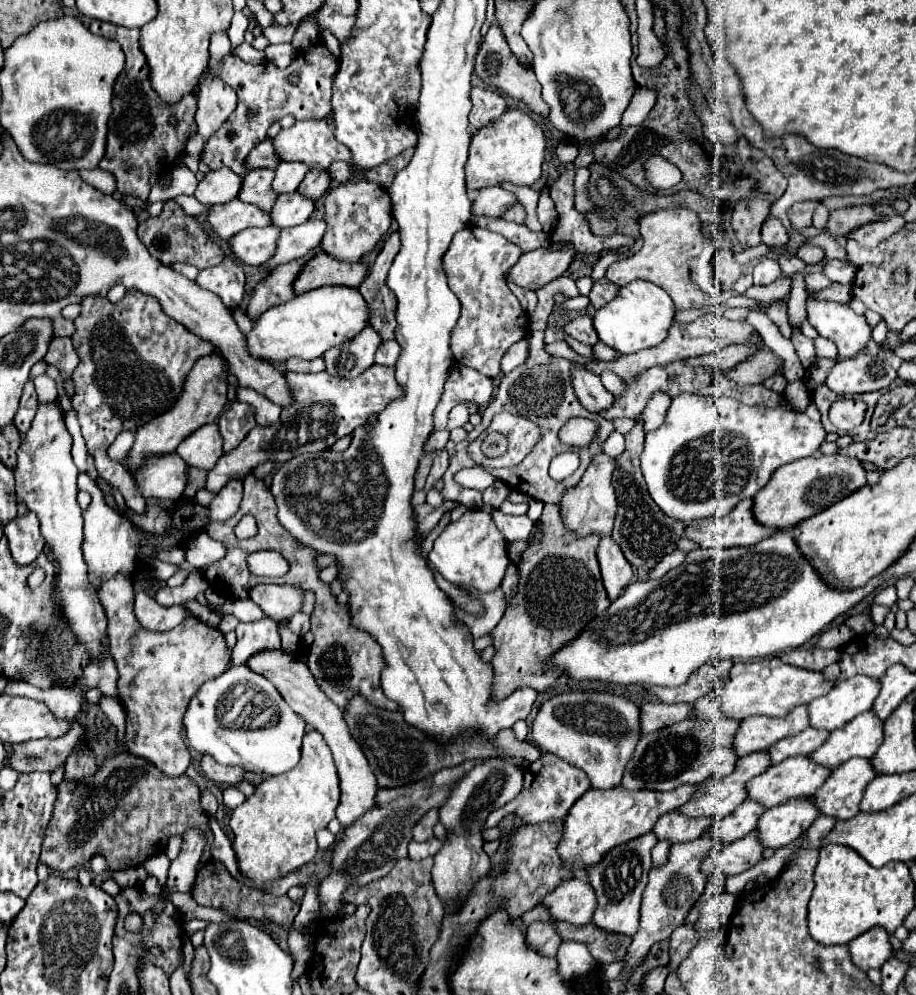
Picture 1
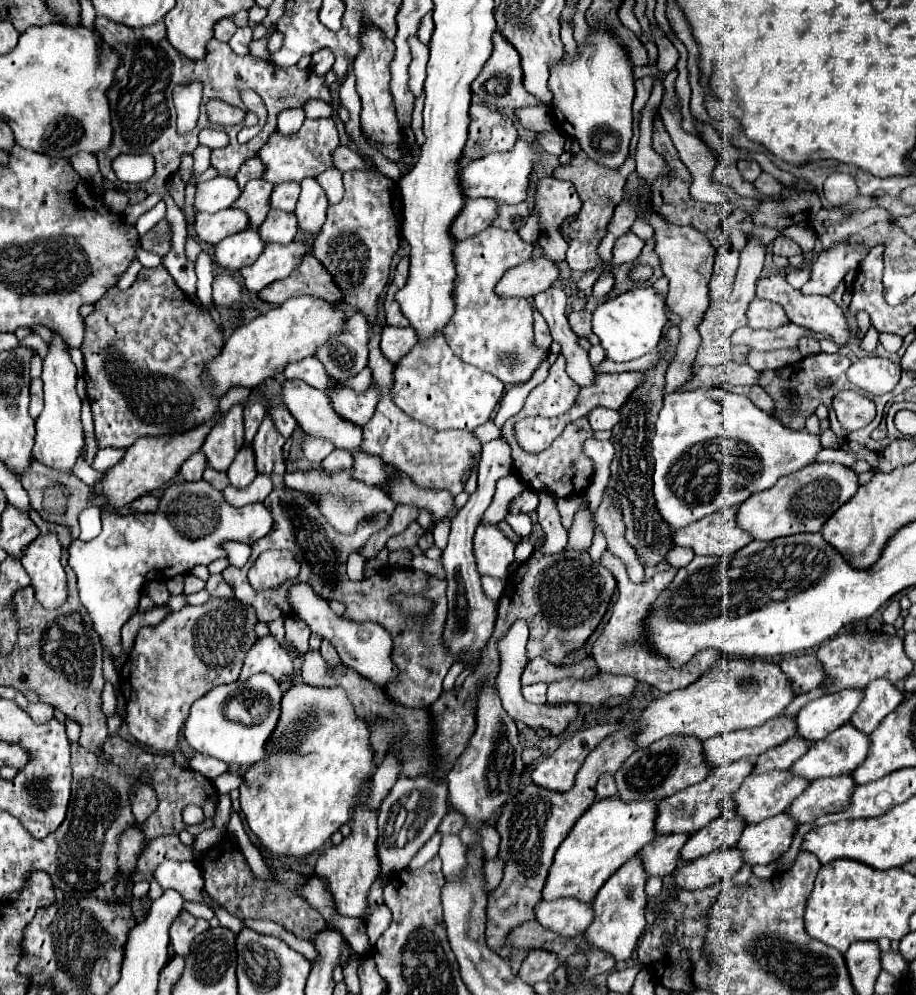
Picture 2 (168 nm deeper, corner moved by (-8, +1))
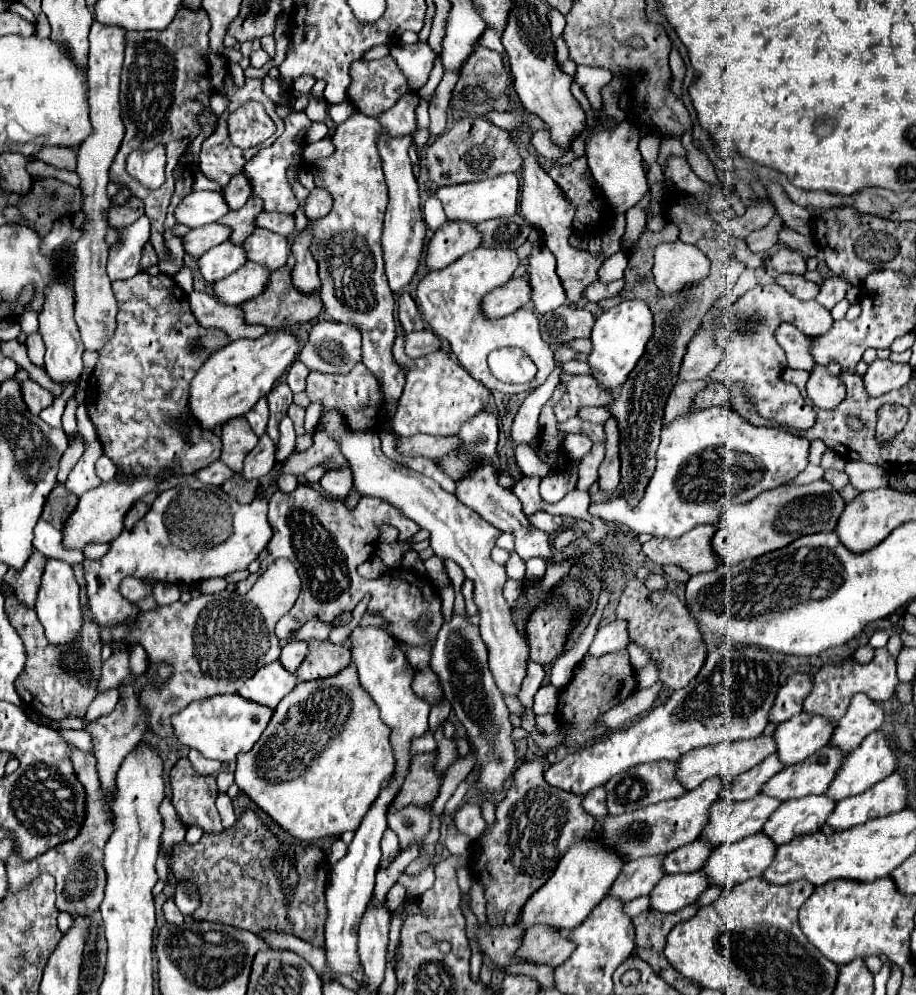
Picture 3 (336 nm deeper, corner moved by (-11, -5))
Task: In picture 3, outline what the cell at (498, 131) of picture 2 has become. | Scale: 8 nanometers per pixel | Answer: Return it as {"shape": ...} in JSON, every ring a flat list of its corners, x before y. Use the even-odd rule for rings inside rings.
{"shape":[[467,117,453,125,453,129,435,139,427,149,429,177,437,187,457,185,467,181,479,181,485,177,495,177,507,171,519,171,523,157,517,145,511,141,509,131,485,121,483,117]]}

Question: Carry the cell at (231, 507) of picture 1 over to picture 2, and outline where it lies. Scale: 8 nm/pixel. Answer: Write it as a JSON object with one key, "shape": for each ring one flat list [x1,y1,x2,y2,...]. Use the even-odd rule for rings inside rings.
{"shape":[[244,443,244,447,238,451,236,459,232,461,230,469,228,469,228,477,232,487,246,487,254,477,258,475,256,467,254,467,254,451,252,451,252,443]]}

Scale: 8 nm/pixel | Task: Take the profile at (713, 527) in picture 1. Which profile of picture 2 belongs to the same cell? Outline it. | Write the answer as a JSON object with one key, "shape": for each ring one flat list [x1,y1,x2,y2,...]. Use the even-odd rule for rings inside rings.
{"shape":[[726,509,712,513,684,529,674,531,674,547,690,547,696,555,732,555,734,551,746,547,752,537,734,525,736,509]]}

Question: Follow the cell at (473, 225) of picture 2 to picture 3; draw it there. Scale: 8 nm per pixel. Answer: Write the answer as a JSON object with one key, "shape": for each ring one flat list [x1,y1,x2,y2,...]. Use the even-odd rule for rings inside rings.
{"shape":[[445,221,439,231,435,231,433,239,427,247,427,267,431,271,443,269,445,265,453,263,467,251,473,251,483,241,481,231,465,221]]}

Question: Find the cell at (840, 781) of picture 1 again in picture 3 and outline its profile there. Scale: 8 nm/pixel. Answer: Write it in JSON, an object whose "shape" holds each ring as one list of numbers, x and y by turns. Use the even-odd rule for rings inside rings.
{"shape":[[809,795,793,801,783,801,779,809,769,817,763,831,777,845,783,845,803,833,819,831,827,817,833,813,835,805,837,803,827,795]]}

